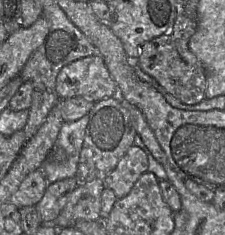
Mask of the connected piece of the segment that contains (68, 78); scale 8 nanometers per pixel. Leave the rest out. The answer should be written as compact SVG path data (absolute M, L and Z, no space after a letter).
M97 53L64 66L56 78L60 99L83 97L93 102L119 96L118 87Z

